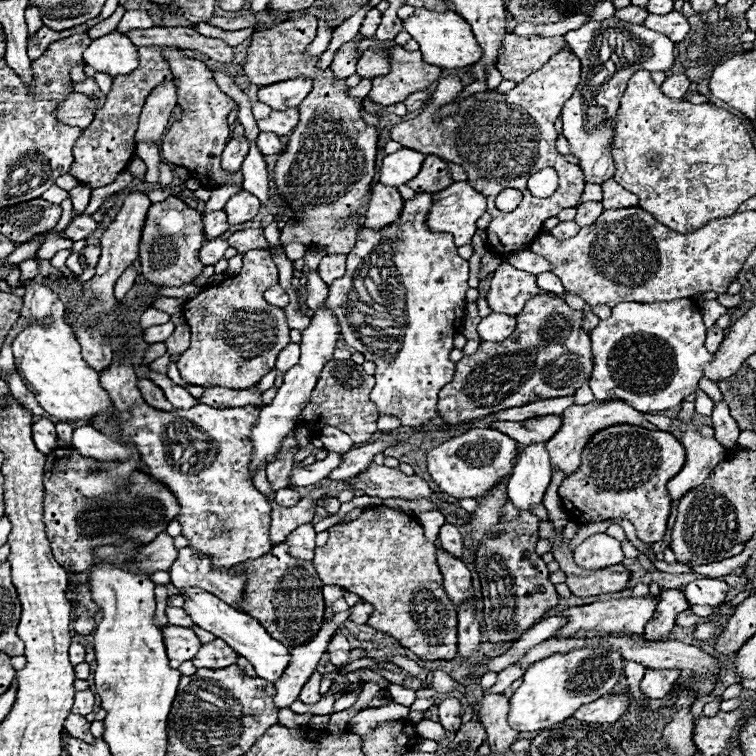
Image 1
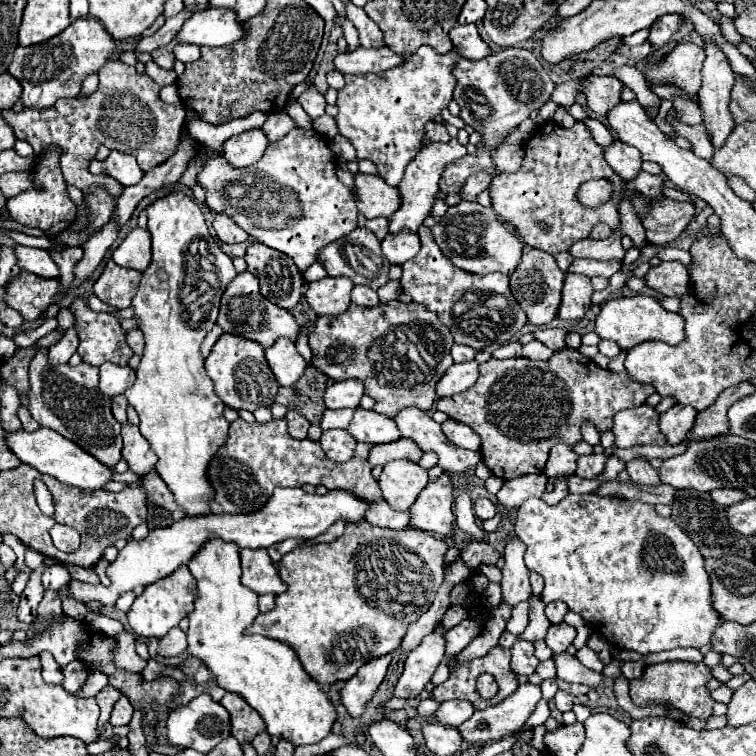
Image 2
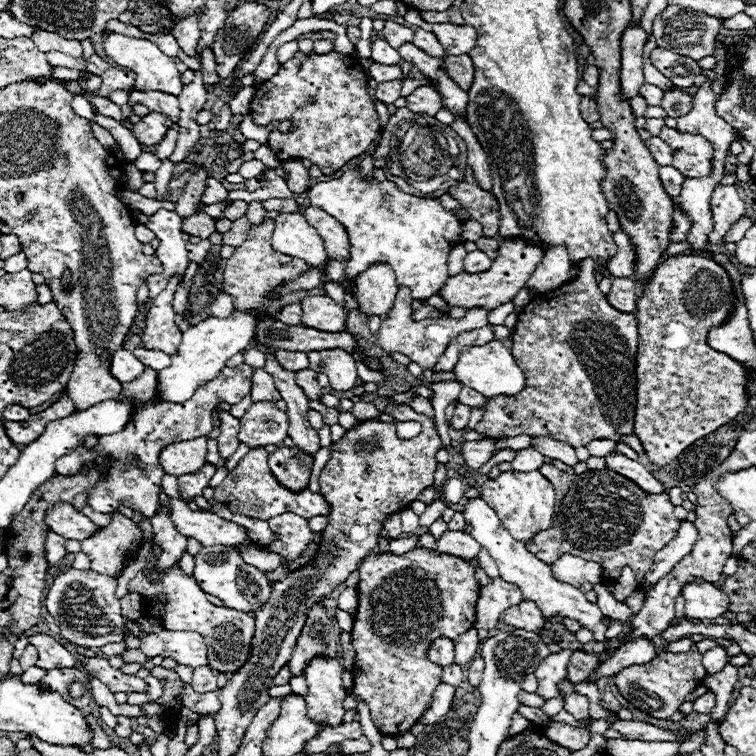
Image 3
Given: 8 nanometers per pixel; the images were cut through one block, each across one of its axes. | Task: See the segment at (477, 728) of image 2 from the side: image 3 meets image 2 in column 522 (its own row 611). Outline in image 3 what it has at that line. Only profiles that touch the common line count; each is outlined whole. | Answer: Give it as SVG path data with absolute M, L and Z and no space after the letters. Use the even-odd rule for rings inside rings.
M710 582L684 584L684 614L692 620L714 620L728 610L728 596Z

